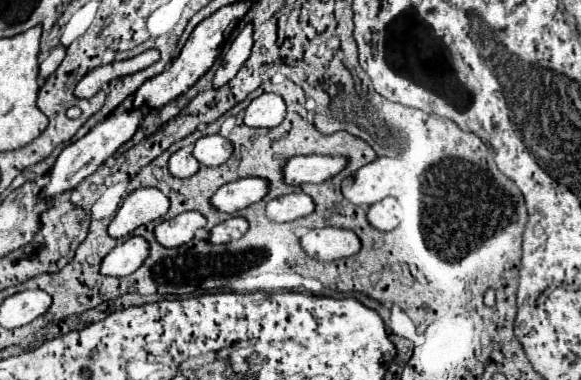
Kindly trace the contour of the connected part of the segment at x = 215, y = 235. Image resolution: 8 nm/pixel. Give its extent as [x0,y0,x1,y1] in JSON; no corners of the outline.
[208,217,248,245]

